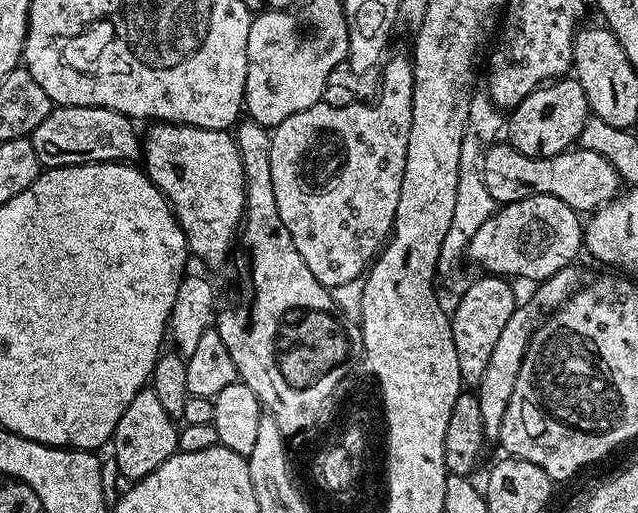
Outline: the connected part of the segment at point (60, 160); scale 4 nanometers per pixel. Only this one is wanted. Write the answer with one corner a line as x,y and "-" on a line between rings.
57,106
31,134
35,158
39,158
46,169
66,168
69,164
137,162
143,156
143,140
133,127
130,117
110,108

